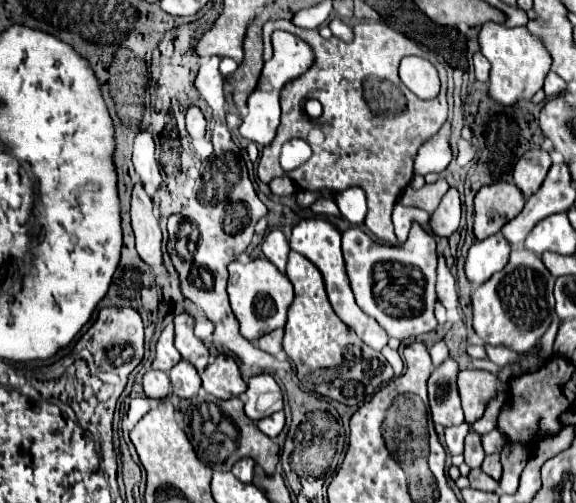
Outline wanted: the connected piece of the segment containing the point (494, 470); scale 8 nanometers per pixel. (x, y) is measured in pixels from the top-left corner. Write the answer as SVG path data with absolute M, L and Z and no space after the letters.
M486 455L484 463L482 463L482 469L492 477L492 479L500 479L502 475L502 465L500 465L500 455Z

